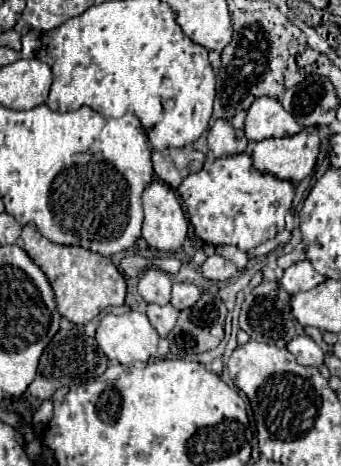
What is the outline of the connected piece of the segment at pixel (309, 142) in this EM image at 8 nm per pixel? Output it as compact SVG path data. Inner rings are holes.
M310 127L292 137L258 141L252 151L252 161L260 173L270 173L276 179L298 183L312 173L318 151L318 131Z

